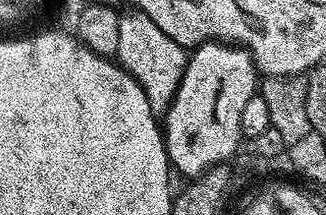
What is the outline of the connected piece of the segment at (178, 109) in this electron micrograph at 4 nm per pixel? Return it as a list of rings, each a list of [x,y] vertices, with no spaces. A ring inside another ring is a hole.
[[[214,41],[192,48],[185,75],[163,116],[165,148],[172,170],[184,177],[196,177],[212,167],[228,164],[243,143],[239,125],[243,108],[258,91],[259,72],[244,47]]]

